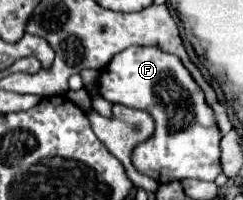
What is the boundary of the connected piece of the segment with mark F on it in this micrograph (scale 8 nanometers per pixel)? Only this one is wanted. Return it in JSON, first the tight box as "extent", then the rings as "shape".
{"extent":[99,45,223,183],"shape":[[[157,45],[127,47],[117,53],[113,61],[99,73],[99,95],[113,105],[147,111],[155,119],[155,133],[133,149],[133,167],[155,179],[157,183],[201,179],[215,181],[223,173],[221,165],[221,131],[213,109],[209,109],[201,87],[193,81],[191,73],[181,65],[177,55],[165,53]]]}

